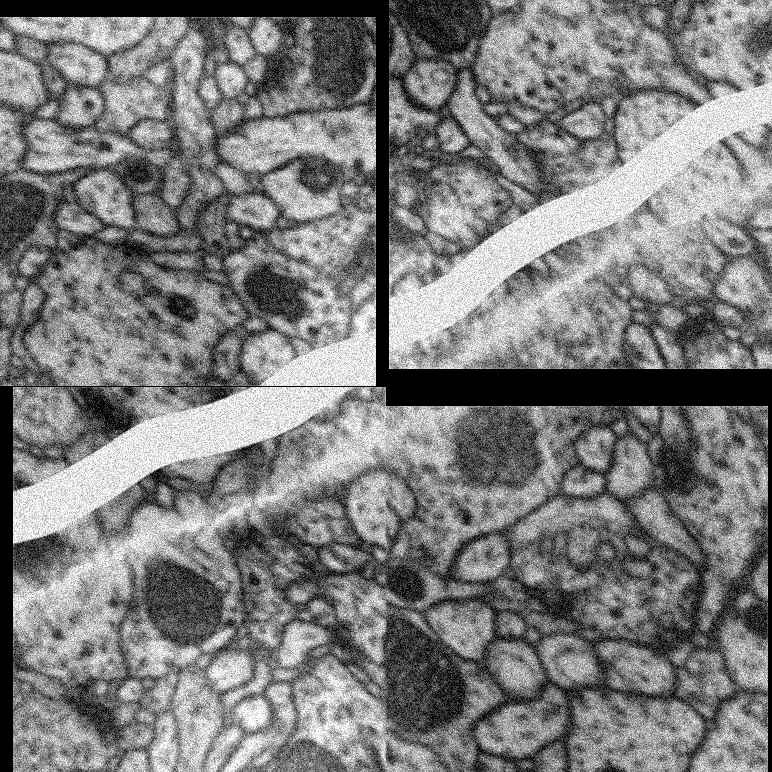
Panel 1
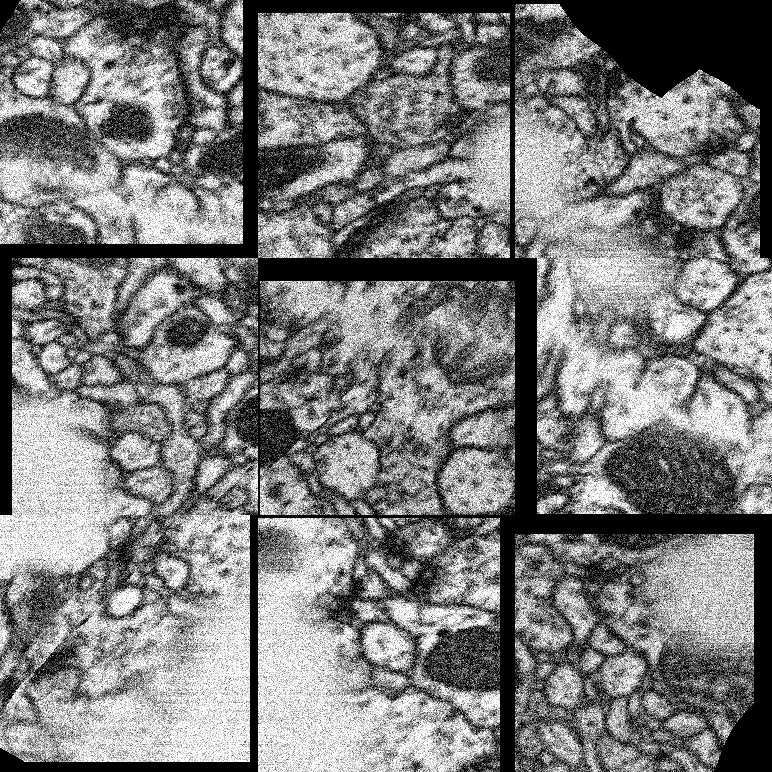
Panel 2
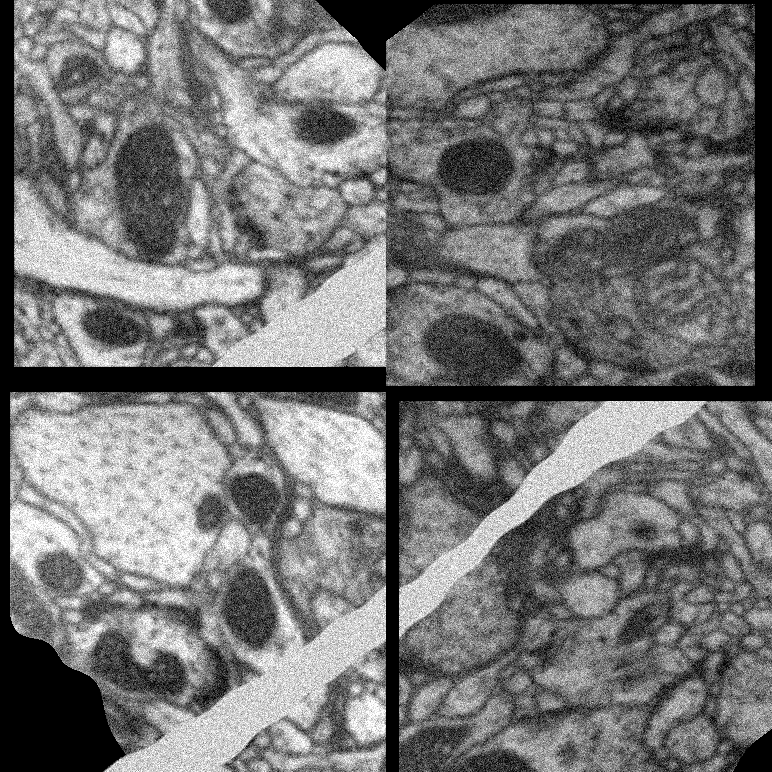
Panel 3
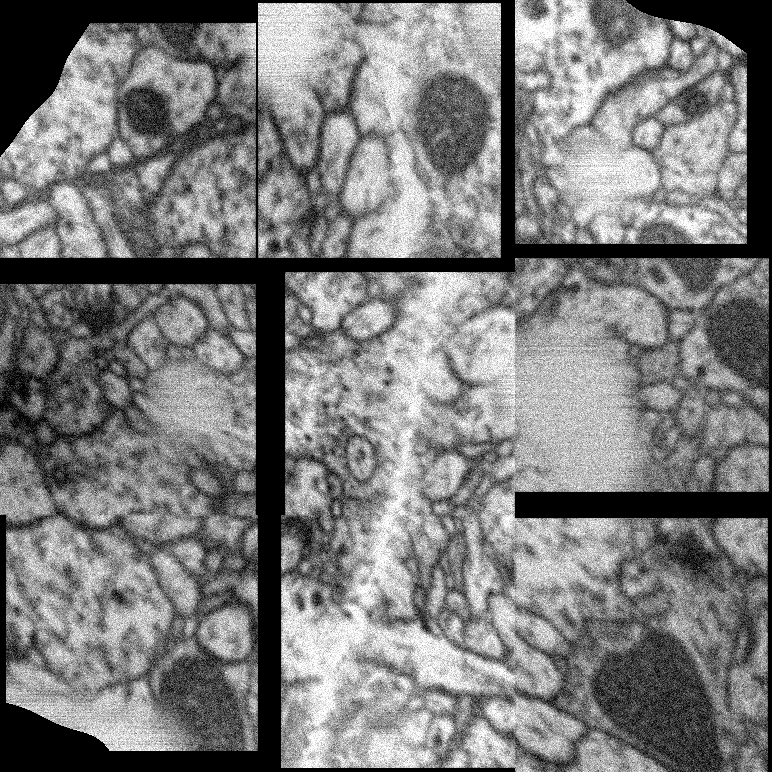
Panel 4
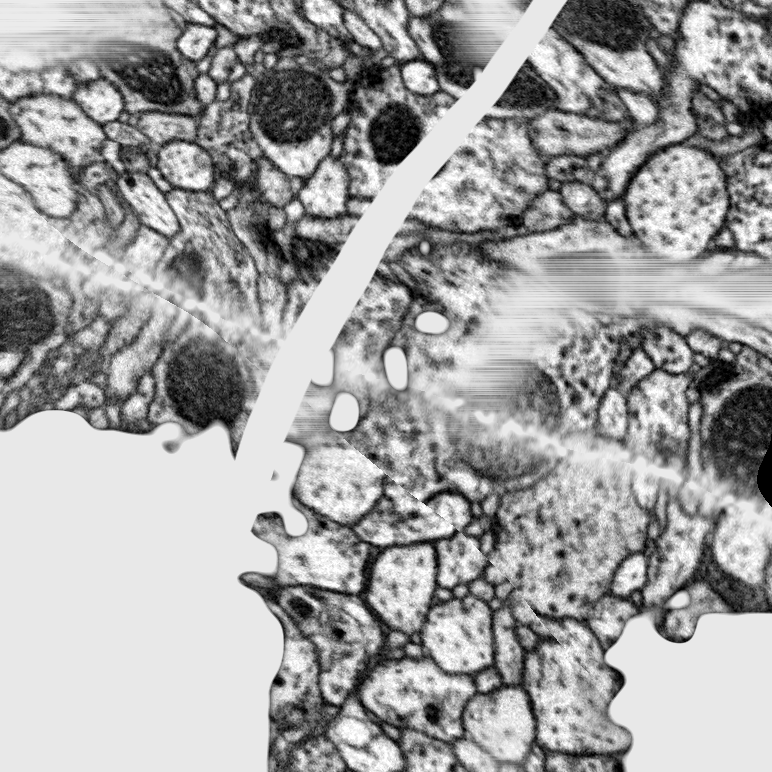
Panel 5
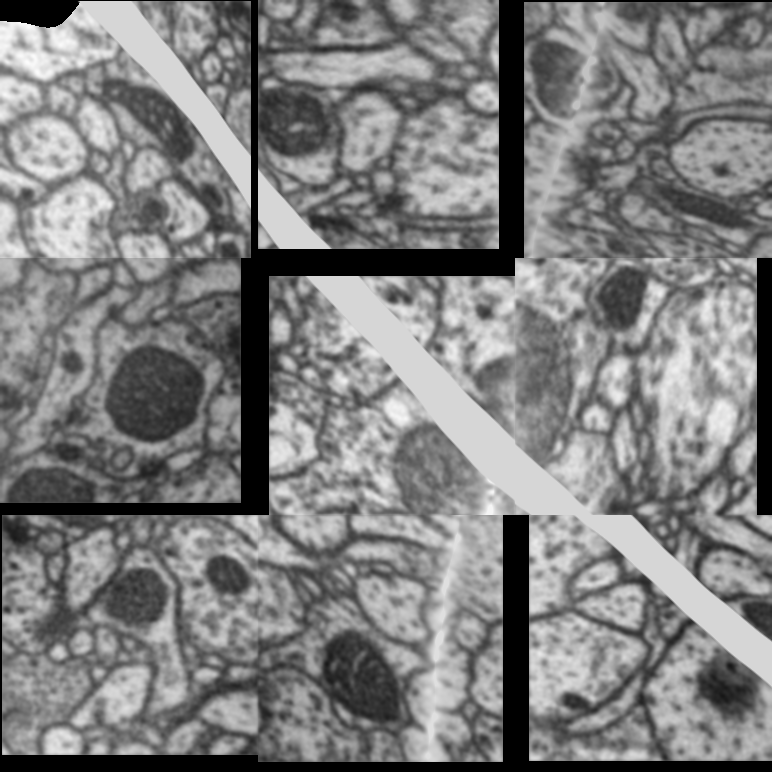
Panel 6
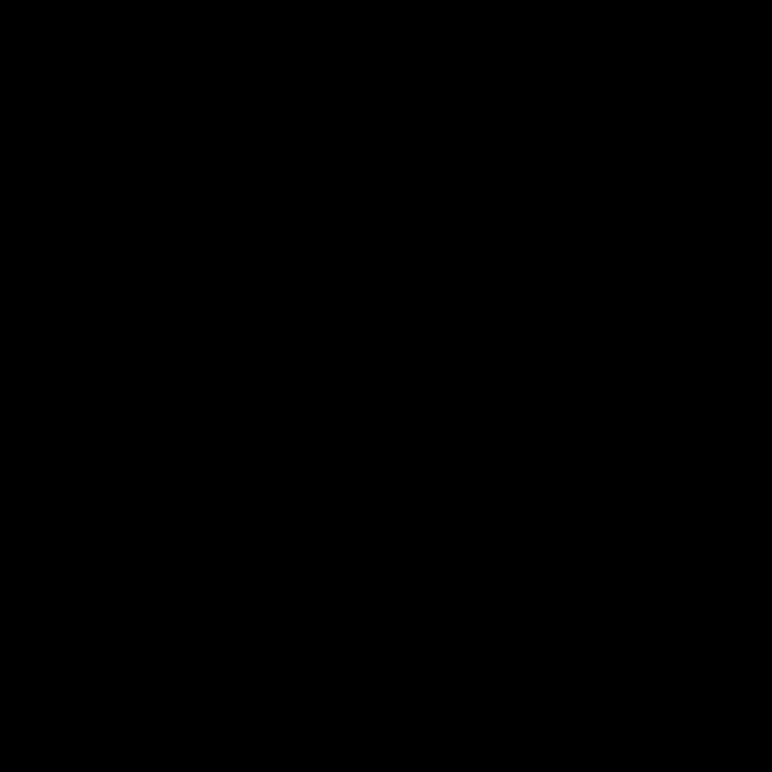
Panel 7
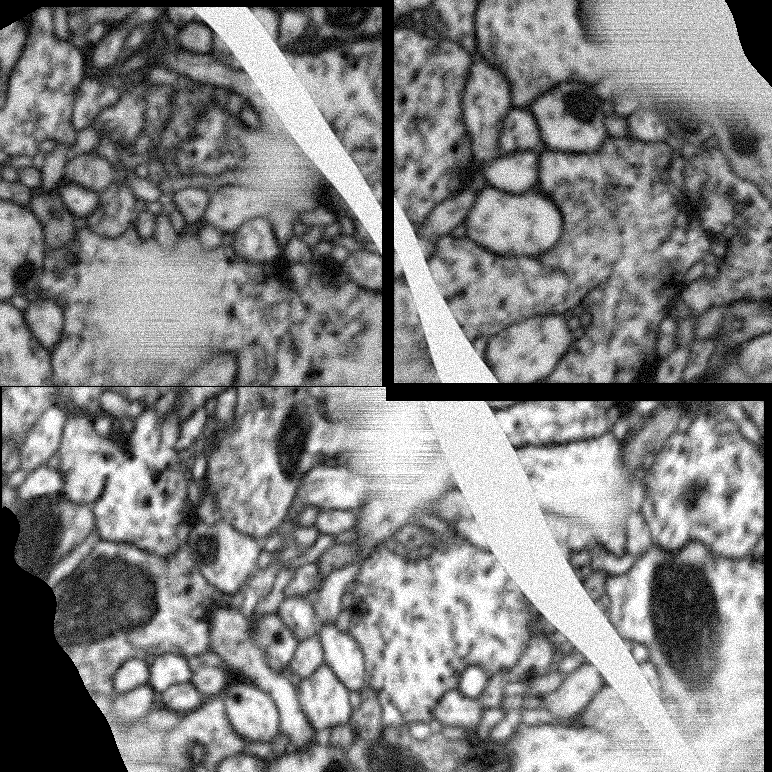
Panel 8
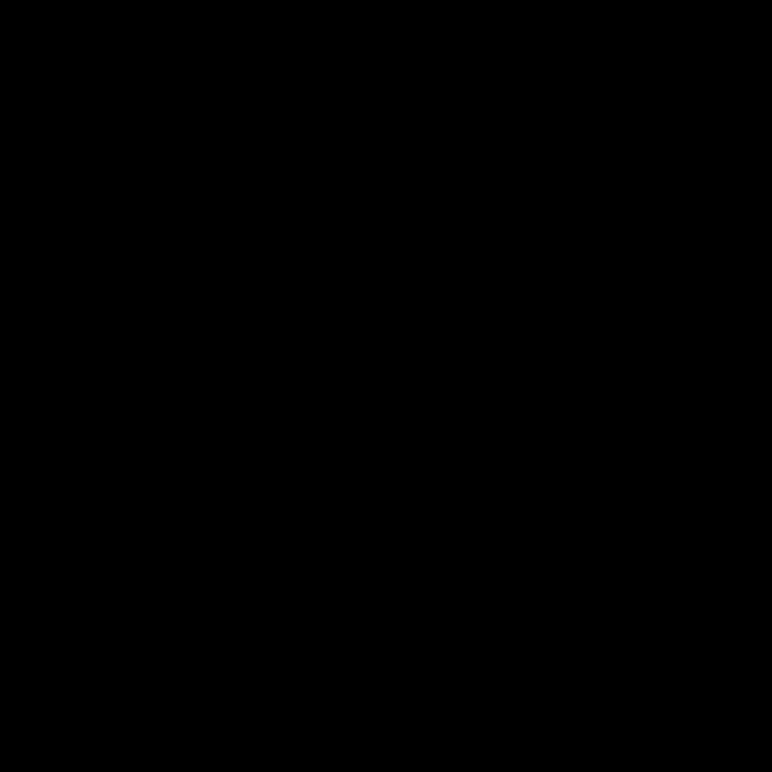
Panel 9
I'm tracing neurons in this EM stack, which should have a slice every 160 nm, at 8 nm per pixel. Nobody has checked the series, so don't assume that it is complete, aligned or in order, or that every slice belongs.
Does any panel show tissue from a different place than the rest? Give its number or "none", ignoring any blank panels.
3

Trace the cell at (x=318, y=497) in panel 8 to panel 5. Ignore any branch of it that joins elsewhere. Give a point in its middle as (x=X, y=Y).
(x=338, y=477)

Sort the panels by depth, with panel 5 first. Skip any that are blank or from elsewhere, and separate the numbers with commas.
5, 6, 2, 1, 4, 8

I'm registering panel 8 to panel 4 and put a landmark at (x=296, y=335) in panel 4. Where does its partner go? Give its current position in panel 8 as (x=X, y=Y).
(x=320, y=241)

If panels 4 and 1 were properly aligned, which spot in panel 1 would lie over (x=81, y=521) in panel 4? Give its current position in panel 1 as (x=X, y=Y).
(x=582, y=115)

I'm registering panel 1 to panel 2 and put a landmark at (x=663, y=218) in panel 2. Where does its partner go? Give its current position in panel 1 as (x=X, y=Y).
(x=710, y=627)

